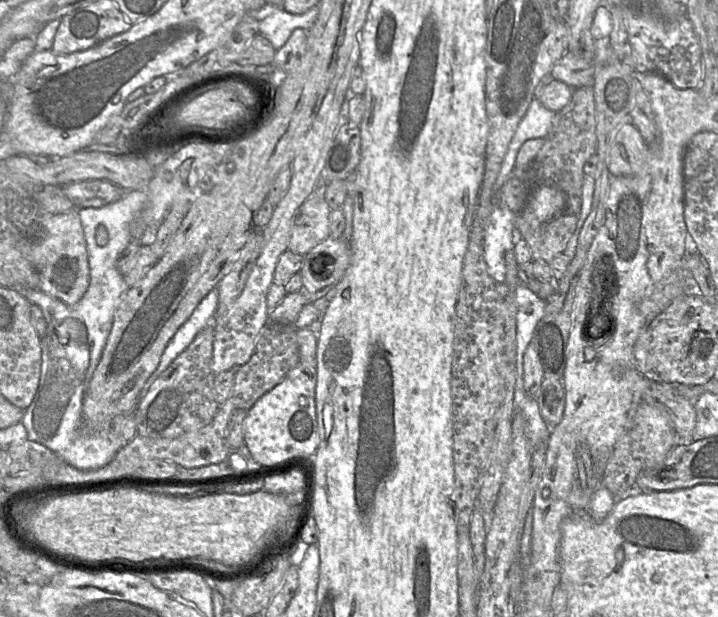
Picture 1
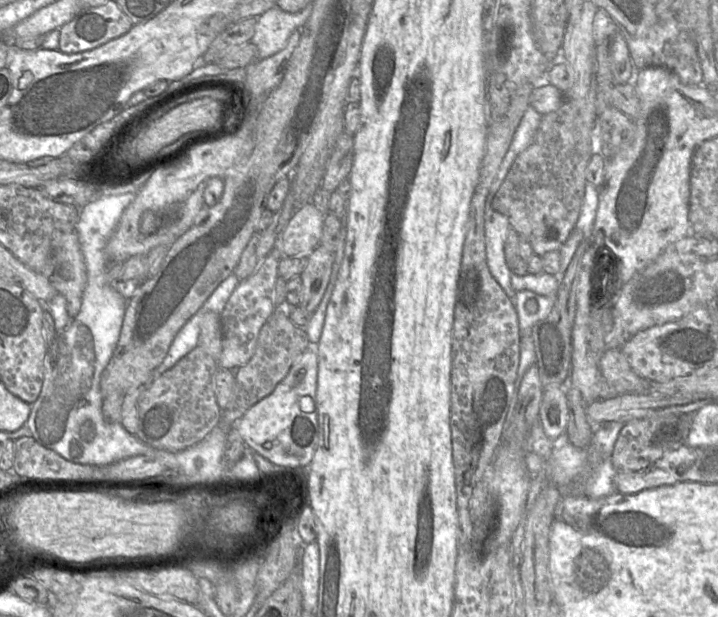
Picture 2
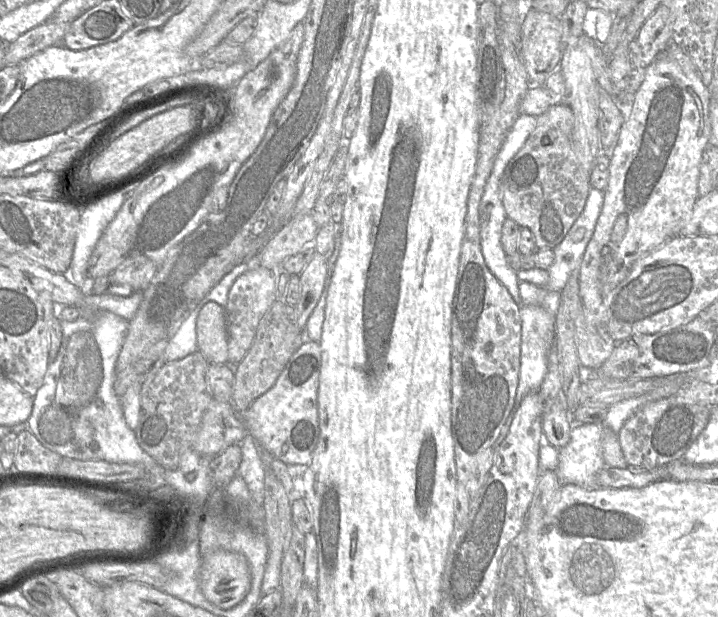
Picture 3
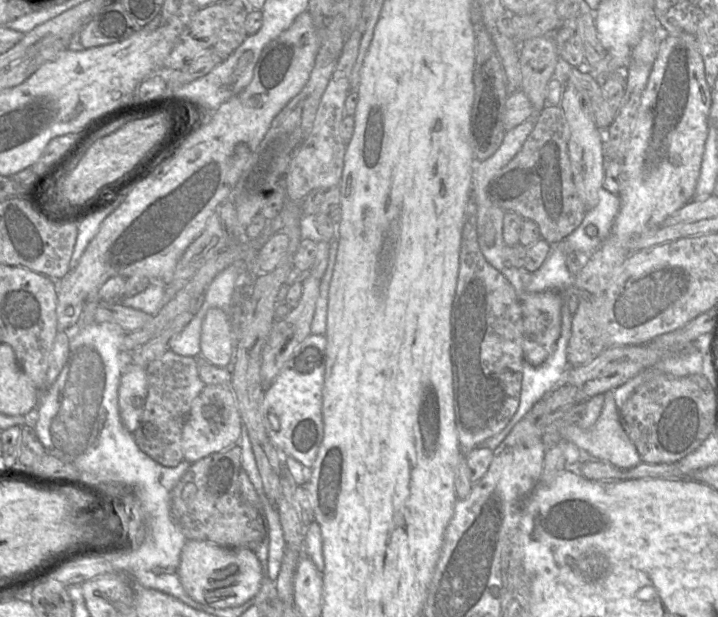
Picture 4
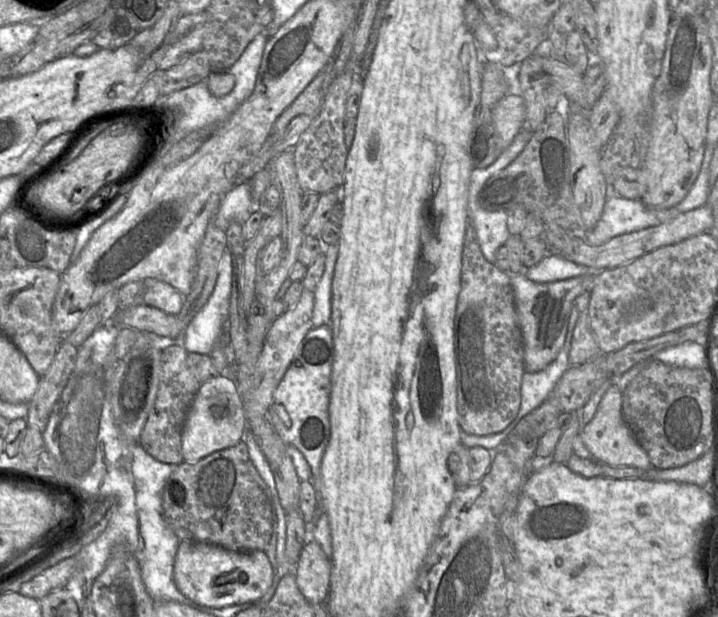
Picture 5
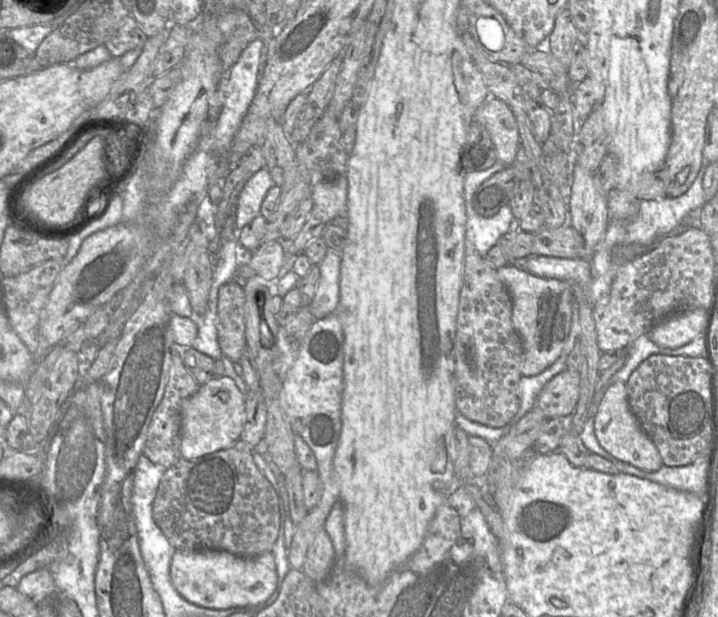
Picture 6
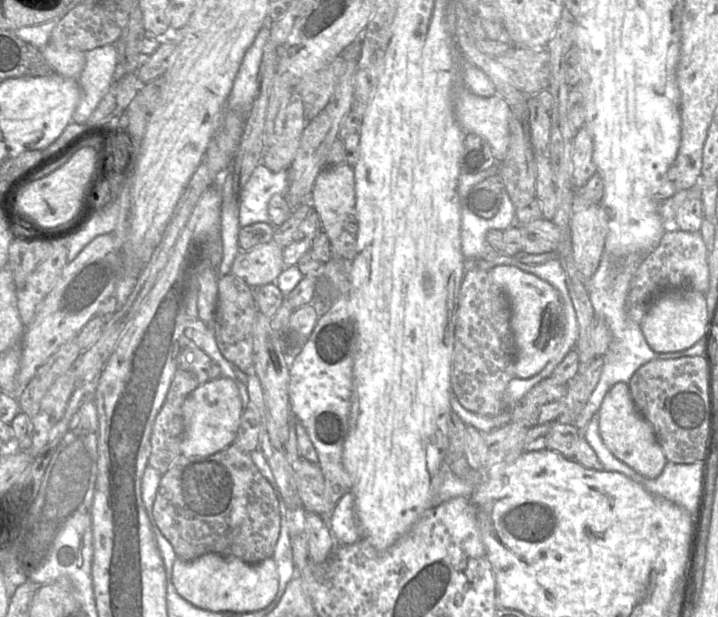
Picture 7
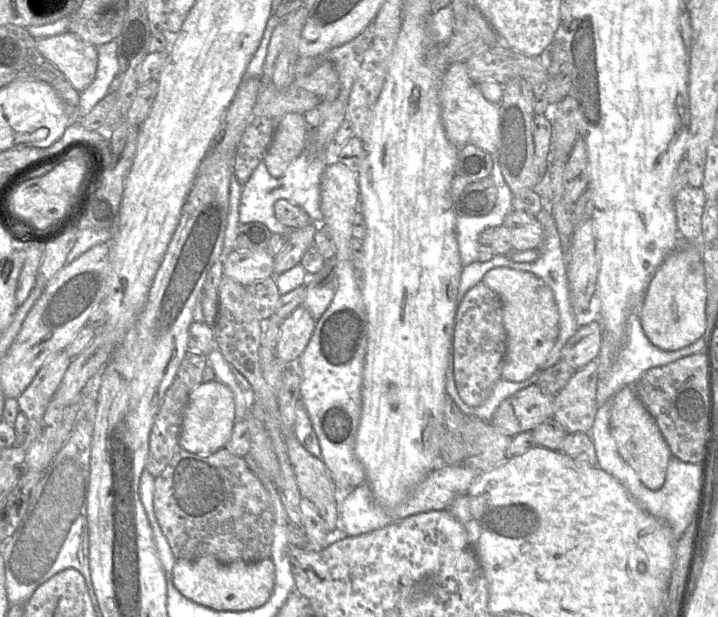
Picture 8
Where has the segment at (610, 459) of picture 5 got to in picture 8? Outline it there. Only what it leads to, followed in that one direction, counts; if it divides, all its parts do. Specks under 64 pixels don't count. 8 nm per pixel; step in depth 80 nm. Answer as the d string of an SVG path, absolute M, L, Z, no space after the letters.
M633 387L621 388L611 399L609 426L623 460L648 489L660 489L664 485L667 465L672 455L656 421L638 399Z

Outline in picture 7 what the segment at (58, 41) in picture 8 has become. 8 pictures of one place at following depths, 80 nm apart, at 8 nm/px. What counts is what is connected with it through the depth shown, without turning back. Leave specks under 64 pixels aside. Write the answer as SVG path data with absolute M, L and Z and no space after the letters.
M48 43L41 50L44 59L55 72L63 77L78 79L85 67L85 54L82 51L55 46Z

